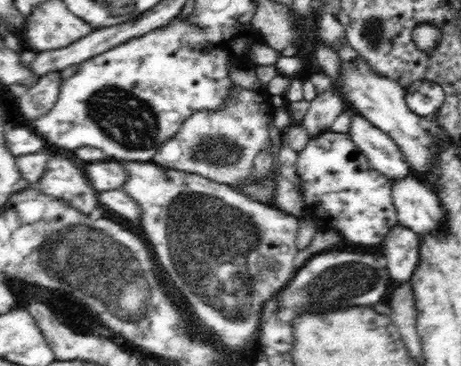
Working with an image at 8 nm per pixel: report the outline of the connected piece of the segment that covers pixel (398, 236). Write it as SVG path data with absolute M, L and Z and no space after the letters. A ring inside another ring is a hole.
M397 223L381 241L387 271L396 283L410 281L417 269L420 234Z

